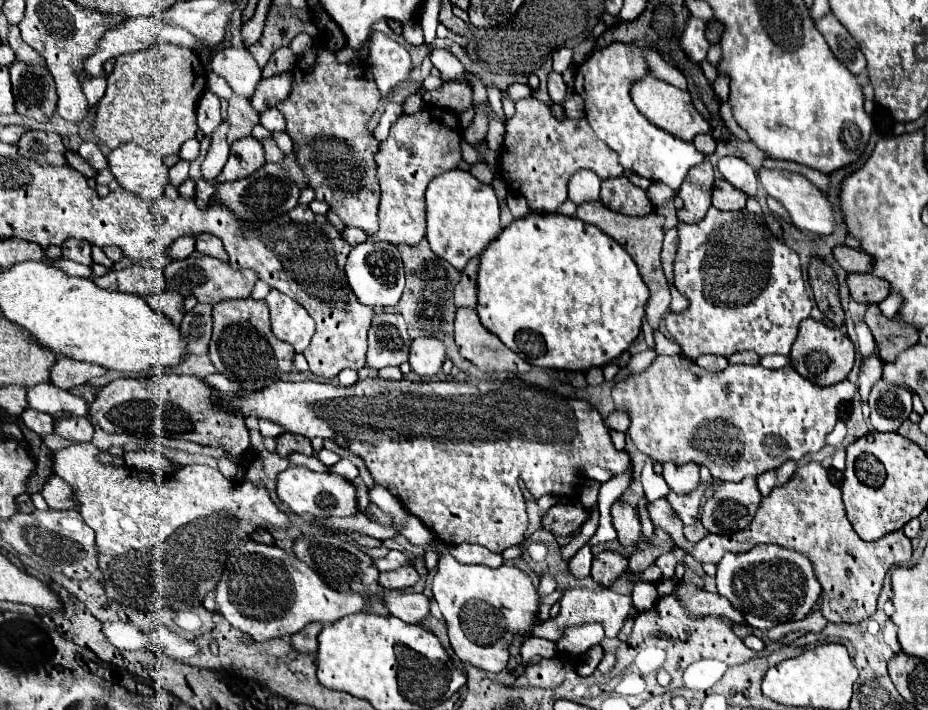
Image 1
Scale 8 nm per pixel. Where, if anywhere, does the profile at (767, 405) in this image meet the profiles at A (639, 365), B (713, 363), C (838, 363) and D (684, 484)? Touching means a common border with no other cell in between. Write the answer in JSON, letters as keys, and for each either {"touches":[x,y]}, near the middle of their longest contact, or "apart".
{"A":{"touches":[646,368]},"B":{"touches":[707,369]},"C":{"touches":[813,379]},"D":{"touches":[682,464]}}

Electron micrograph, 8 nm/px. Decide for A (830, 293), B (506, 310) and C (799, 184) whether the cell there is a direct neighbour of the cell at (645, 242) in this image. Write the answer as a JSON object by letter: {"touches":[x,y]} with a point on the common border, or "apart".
{"A":"apart","B":{"touches":[627,252]},"C":"apart"}

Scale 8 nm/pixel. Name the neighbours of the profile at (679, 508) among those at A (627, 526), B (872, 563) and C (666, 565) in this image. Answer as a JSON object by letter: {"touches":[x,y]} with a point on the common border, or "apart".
{"A":"apart","B":{"touches":[673,511]},"C":"apart"}

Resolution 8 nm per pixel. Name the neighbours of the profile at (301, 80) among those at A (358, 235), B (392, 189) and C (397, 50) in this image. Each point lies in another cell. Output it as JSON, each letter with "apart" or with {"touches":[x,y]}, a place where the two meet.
{"A":{"touches":[359,228]},"B":{"touches":[379,186]},"C":{"touches":[374,79]}}

